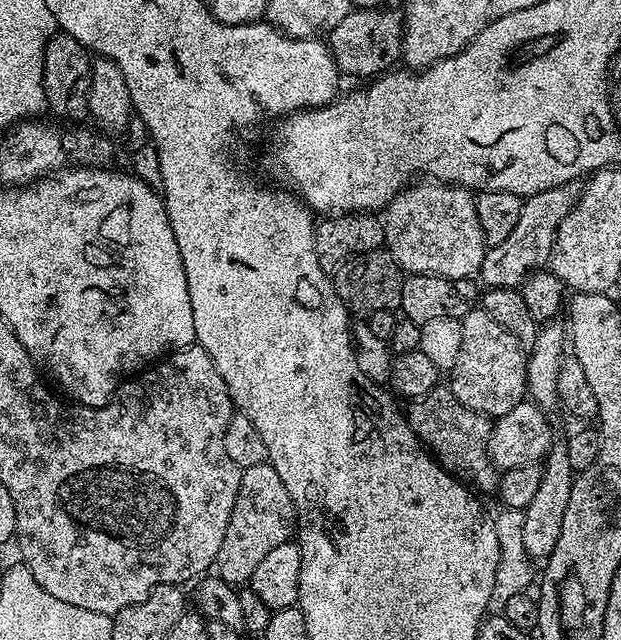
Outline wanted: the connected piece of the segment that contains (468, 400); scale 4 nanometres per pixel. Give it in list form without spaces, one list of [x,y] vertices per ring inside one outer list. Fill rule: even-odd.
[[[483,306],[471,308],[460,321],[462,326],[462,350],[458,350],[458,362],[450,370],[450,387],[454,398],[470,410],[489,418],[499,418],[525,403],[528,391],[528,358],[526,349],[505,330]]]

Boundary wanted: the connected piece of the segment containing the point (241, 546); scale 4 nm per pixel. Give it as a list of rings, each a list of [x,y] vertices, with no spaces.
[[[269,463],[243,469],[240,474],[238,498],[234,502],[234,510],[226,526],[226,538],[222,538],[222,546],[218,546],[215,575],[233,586],[247,585],[258,562],[262,562],[262,558],[266,558],[270,550],[289,543],[295,530],[294,502],[282,478],[278,478],[278,470],[274,470]]]

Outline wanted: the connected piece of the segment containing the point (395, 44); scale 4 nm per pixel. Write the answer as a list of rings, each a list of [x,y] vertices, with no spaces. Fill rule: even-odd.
[[[387,6],[377,9],[356,8],[327,33],[326,43],[338,70],[345,77],[375,78],[389,71],[395,65],[392,64],[395,60],[401,59],[404,50],[404,22],[399,11],[391,12]]]

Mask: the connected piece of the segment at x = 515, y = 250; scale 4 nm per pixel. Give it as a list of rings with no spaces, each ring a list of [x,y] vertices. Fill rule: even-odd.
[[[571,180],[568,184],[554,186],[527,197],[514,231],[503,242],[498,242],[498,246],[487,249],[482,258],[479,279],[484,279],[488,288],[519,288],[529,273],[547,265],[552,259],[558,226],[580,200],[581,191],[581,181]]]

